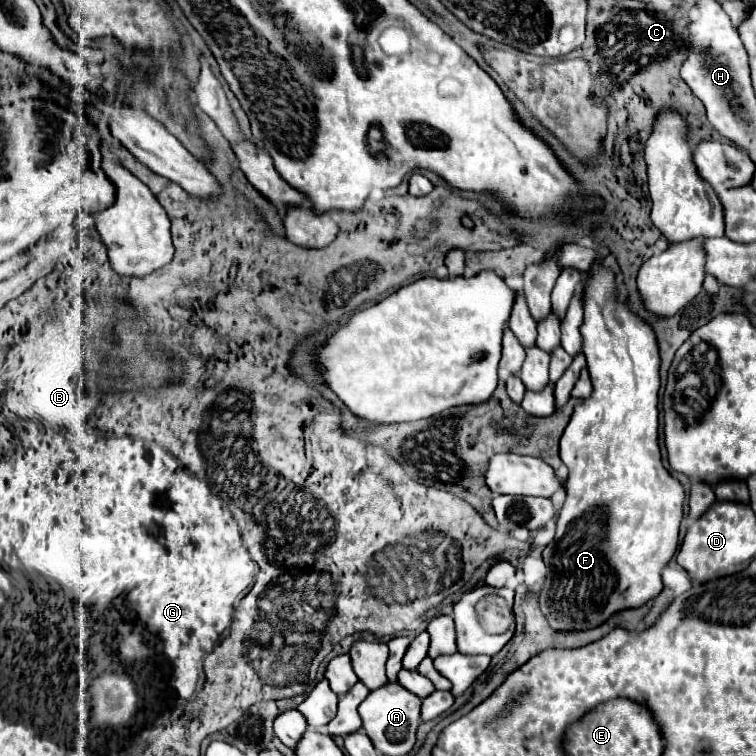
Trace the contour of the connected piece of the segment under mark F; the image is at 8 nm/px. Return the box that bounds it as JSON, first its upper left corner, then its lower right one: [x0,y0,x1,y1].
[539,265,685,631]

